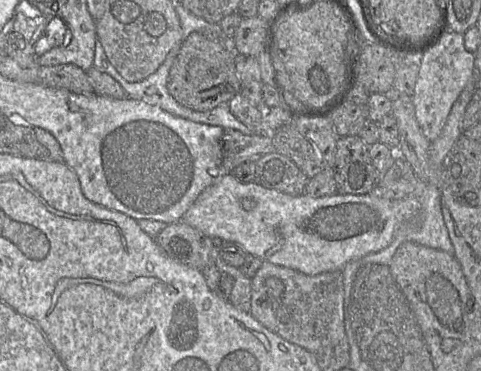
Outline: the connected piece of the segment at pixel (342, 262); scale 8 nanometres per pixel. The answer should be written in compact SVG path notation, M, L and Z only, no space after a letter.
M228 173L208 186L197 197L181 221L212 239L223 239L239 244L247 253L263 261L314 276L341 271L348 262L386 248L404 224L416 224L420 209L420 203L414 196L389 200L378 192L364 195L336 193L323 197L311 197L306 194L290 195L254 182L242 183Z

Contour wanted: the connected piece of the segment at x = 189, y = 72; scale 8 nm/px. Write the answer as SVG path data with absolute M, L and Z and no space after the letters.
M192 32L184 38L167 78L169 94L182 106L206 112L240 93L235 51L230 51L210 32Z

